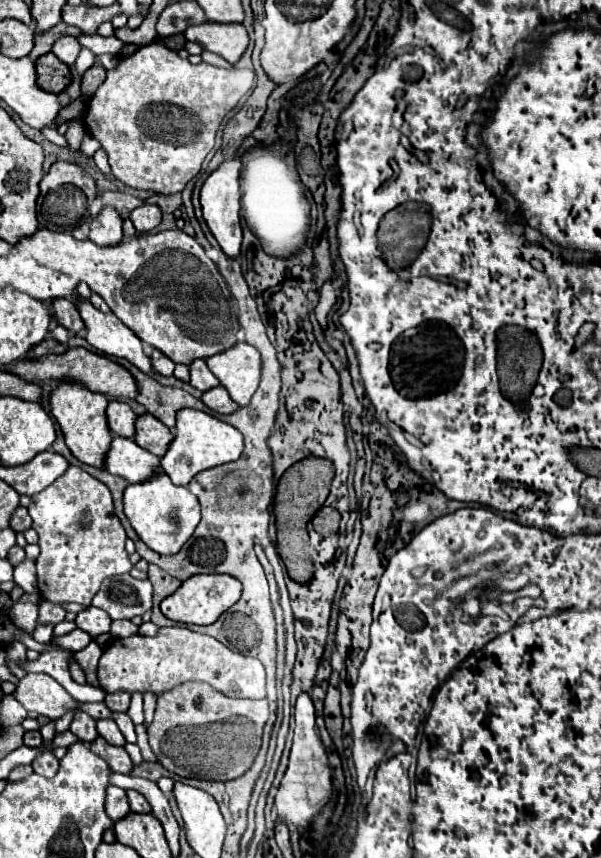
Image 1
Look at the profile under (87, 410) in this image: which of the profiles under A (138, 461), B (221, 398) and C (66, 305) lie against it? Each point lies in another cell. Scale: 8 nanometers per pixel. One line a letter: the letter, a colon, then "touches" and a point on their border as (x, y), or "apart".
A: touches (107, 452)
B: apart
C: apart

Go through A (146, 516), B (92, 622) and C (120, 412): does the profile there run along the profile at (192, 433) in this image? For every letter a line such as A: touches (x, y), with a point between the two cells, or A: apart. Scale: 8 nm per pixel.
A: touches (172, 480)
B: apart
C: apart

